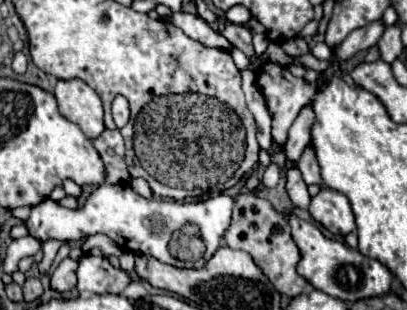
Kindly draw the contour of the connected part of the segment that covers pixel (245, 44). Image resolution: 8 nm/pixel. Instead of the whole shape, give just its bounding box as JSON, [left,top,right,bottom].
[221,22,255,58]

